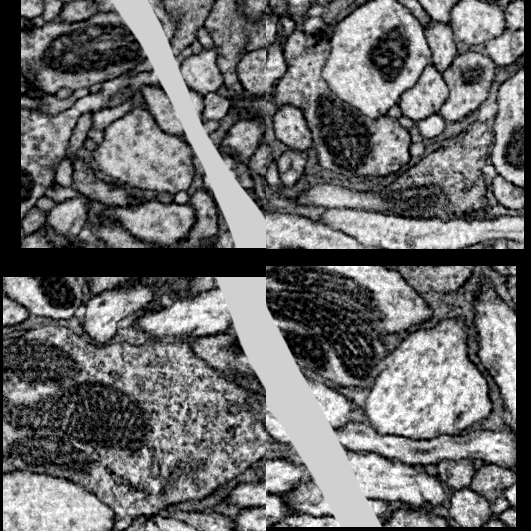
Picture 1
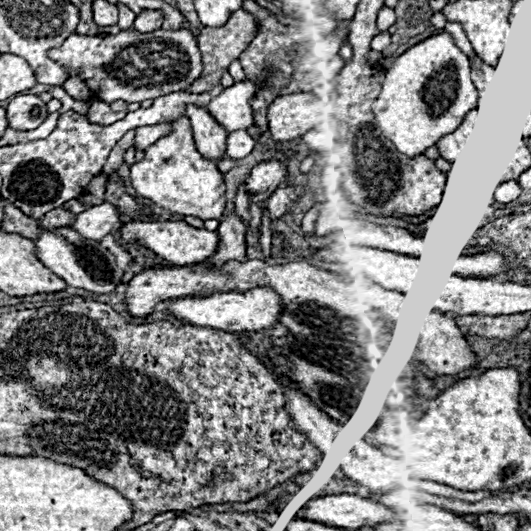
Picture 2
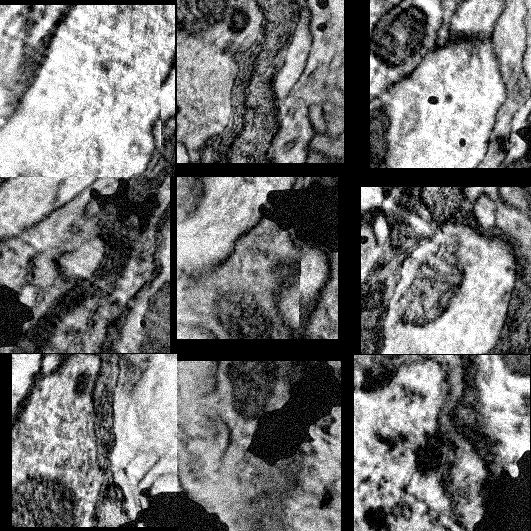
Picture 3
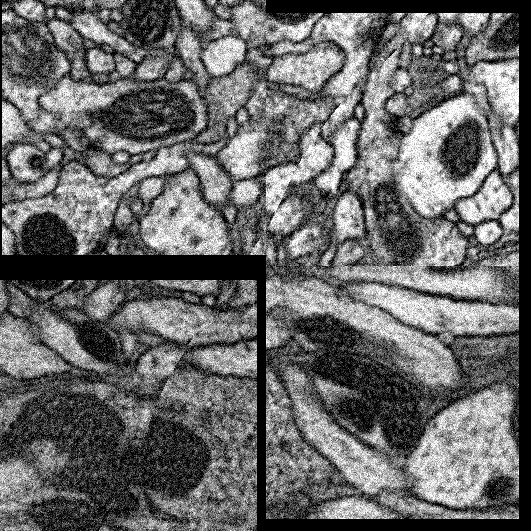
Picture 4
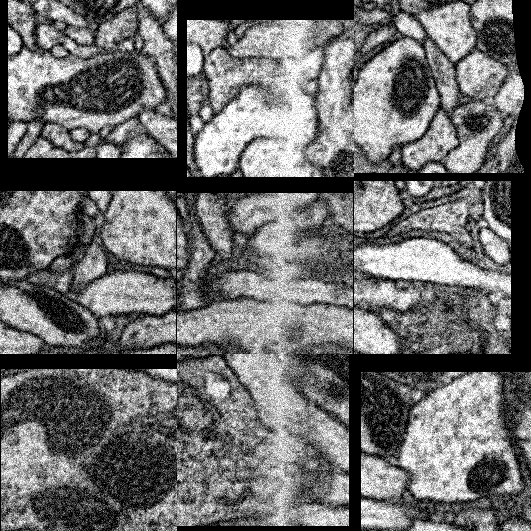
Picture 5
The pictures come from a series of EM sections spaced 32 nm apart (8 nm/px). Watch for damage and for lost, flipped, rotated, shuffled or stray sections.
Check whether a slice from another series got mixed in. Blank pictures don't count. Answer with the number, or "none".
3

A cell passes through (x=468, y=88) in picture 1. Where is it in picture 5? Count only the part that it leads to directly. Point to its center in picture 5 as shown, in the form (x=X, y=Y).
(x=477, y=124)

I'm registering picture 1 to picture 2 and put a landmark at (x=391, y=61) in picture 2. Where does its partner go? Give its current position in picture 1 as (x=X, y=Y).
(x=336, y=26)

